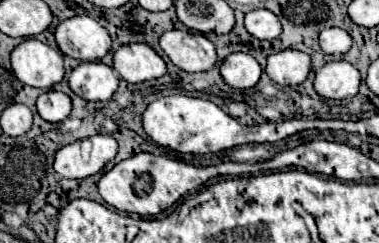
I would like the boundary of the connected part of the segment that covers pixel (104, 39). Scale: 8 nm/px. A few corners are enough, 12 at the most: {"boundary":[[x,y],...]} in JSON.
{"boundary":[[91,16],[55,30],[59,50],[83,62],[111,50],[109,32]]}

